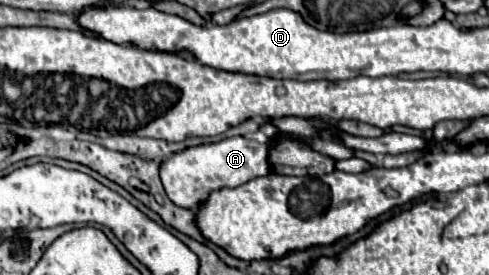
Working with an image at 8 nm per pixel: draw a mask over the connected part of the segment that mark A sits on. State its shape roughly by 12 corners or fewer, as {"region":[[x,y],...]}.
{"region":[[270,143],[190,147],[160,167],[170,201],[198,209],[212,191],[270,173]]}

